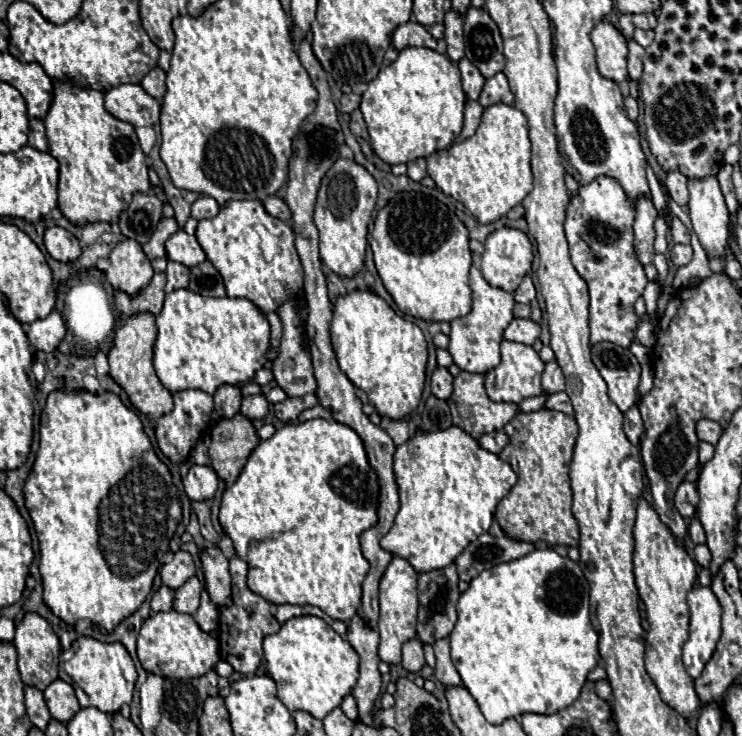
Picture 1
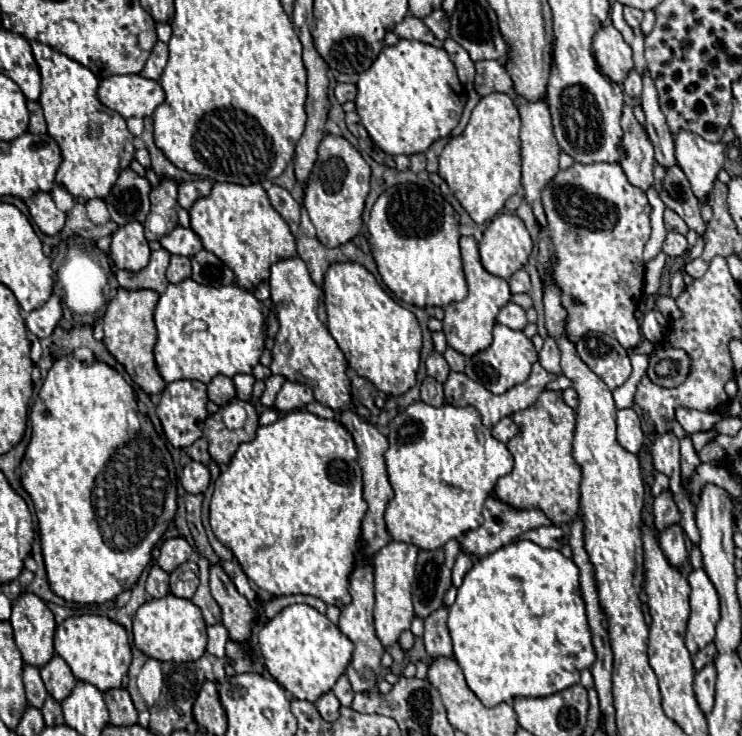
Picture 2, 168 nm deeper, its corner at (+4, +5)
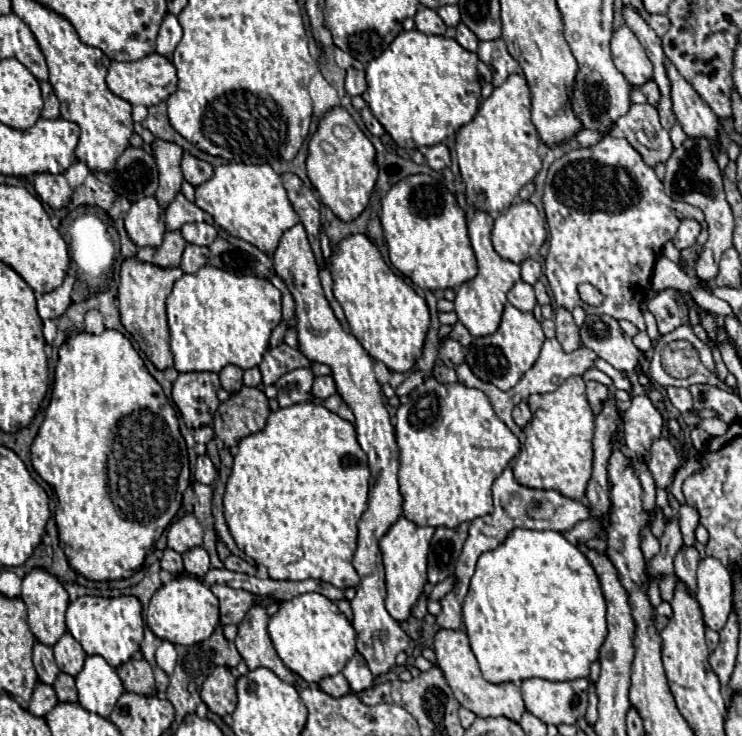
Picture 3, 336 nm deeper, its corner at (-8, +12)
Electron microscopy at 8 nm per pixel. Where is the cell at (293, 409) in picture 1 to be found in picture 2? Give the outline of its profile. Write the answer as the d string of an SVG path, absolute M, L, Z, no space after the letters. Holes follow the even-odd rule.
M286 381L276 397L274 407L282 413L294 411L294 409L304 409L308 403L314 401L312 389L308 385L302 383L294 383L294 381Z

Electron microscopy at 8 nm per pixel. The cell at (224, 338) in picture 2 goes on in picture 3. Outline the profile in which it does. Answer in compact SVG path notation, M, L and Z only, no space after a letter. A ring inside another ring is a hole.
M210 264L202 266L196 274L184 274L166 300L174 368L178 372L220 372L226 364L242 370L256 368L264 352L268 352L270 332L282 318L280 310L282 294L268 280L236 276ZM246 304L254 304L254 308ZM248 310L254 310L252 318L246 316Z

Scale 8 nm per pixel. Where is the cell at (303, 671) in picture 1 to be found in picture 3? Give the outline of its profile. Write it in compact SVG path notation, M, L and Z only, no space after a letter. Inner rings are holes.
M318 592L300 594L294 600L282 602L268 622L268 634L284 666L306 682L320 682L340 674L356 654L356 630L336 604Z

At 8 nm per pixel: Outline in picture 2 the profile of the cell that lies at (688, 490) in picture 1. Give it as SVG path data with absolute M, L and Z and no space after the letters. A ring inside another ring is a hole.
M662 491L662 495L654 501L654 527L656 531L664 531L672 527L680 519L680 511L676 509L676 503L672 501L672 495L668 491Z

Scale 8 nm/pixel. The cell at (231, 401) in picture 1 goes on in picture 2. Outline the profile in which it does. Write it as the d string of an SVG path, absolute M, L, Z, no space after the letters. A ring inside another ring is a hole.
M216 375L210 383L208 383L208 399L214 401L218 407L228 405L232 399L236 397L236 389L230 377L226 375Z

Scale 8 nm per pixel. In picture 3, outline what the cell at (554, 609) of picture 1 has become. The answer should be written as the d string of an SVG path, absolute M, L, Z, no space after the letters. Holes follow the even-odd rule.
M514 528L508 534L508 538L506 538L504 544L500 544L496 550L484 552L478 558L476 572L474 572L474 576L470 580L470 590L468 590L468 594L464 598L464 604L462 604L462 620L464 620L464 626L466 626L466 634L470 638L472 652L478 658L480 672L482 672L484 680L488 680L492 684L512 682L512 684L520 686L528 678L544 678L544 680L552 680L552 682L588 678L590 676L590 664L594 660L598 660L600 646L604 644L606 634L608 634L608 630L606 630L606 600L602 598L600 580L598 580L598 576L596 576L590 560L574 544L570 544L560 532L554 532L554 530L542 530L542 532L538 532L538 530L528 530L528 528Z

